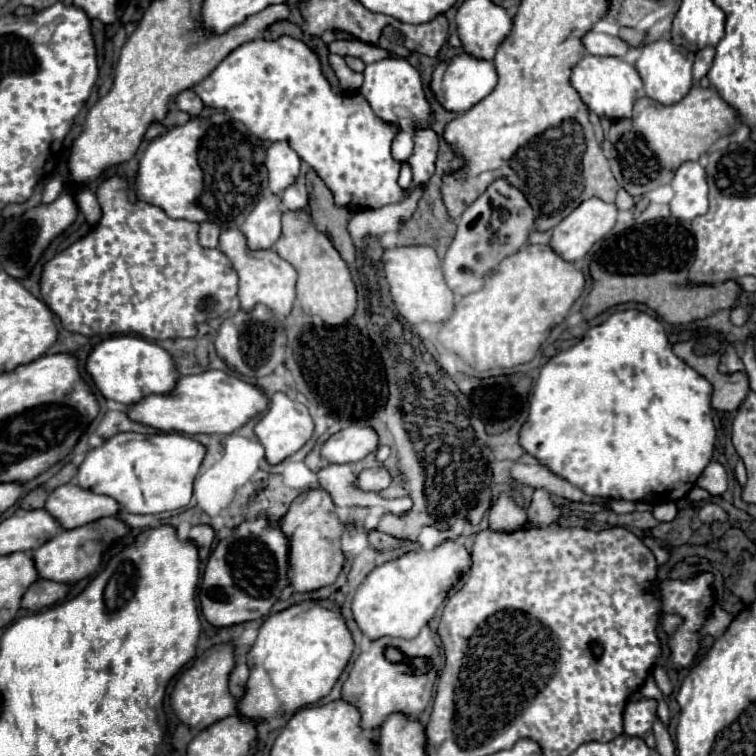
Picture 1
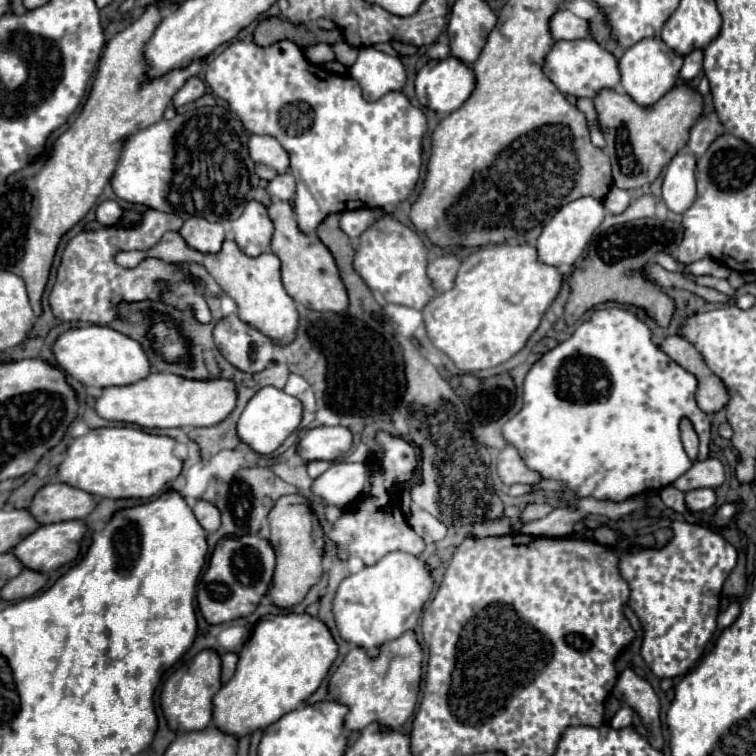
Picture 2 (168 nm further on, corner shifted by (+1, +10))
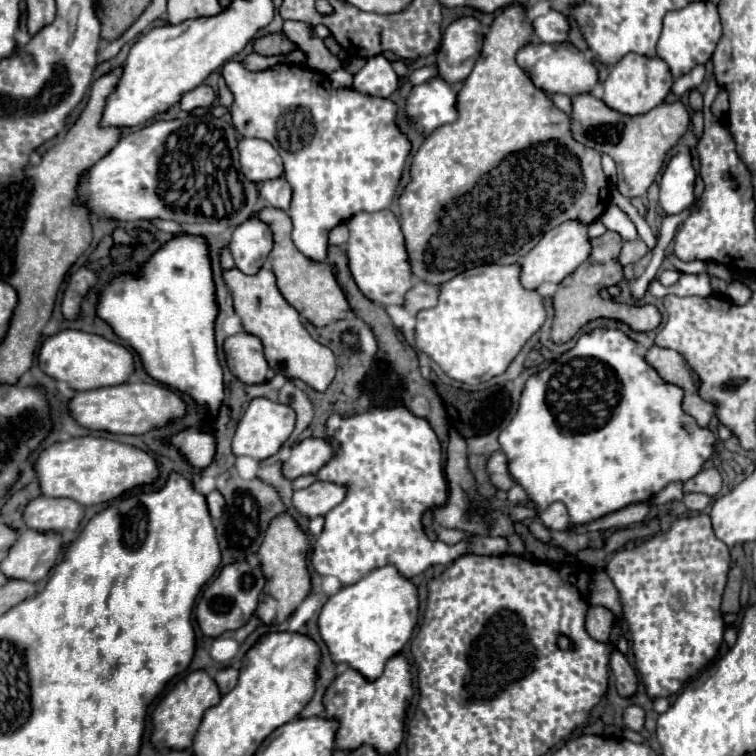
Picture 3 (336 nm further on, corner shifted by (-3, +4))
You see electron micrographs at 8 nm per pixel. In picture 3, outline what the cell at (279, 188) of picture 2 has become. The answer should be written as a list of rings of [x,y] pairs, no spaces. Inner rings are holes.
[[[275,178],[275,180],[269,180],[269,182],[263,182],[259,186],[259,196],[271,204],[273,208],[279,208],[279,210],[289,210],[289,204],[291,204],[291,186],[287,184],[285,178]]]

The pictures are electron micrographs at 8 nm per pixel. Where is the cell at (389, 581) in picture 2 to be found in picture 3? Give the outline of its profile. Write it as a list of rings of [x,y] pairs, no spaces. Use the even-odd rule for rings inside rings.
[[[385,566],[329,596],[321,608],[317,626],[331,660],[337,666],[347,664],[371,682],[381,676],[385,662],[409,642],[417,624],[417,606],[417,588],[413,582],[403,578],[395,566]]]

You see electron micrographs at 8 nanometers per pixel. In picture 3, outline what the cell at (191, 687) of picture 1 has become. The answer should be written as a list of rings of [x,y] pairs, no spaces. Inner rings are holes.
[[[195,670],[181,678],[175,688],[157,704],[157,708],[151,714],[153,730],[151,730],[151,744],[155,750],[161,750],[161,744],[169,750],[189,750],[191,740],[201,724],[201,718],[205,710],[215,706],[221,700],[221,694],[217,690],[215,680],[205,670]]]

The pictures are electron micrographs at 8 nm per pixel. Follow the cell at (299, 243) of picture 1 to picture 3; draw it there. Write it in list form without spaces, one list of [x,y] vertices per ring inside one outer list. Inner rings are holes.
[[[265,206],[257,212],[257,218],[271,228],[273,238],[275,238],[275,246],[269,254],[269,264],[271,264],[271,270],[275,272],[277,288],[283,294],[283,298],[315,326],[327,326],[333,320],[343,320],[349,310],[347,298],[343,296],[343,292],[327,264],[313,262],[295,248],[295,244],[291,240],[291,218],[287,216],[287,212],[277,210],[273,206]]]

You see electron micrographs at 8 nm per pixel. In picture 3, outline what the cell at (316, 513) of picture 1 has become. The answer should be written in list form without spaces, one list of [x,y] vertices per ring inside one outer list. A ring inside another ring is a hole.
[[[285,512],[267,528],[265,540],[257,552],[257,558],[261,562],[261,572],[265,574],[265,588],[261,590],[259,606],[257,606],[257,618],[261,624],[281,624],[285,622],[297,606],[309,596],[311,592],[311,578],[307,570],[307,552],[309,552],[309,540],[297,526],[297,522]]]

